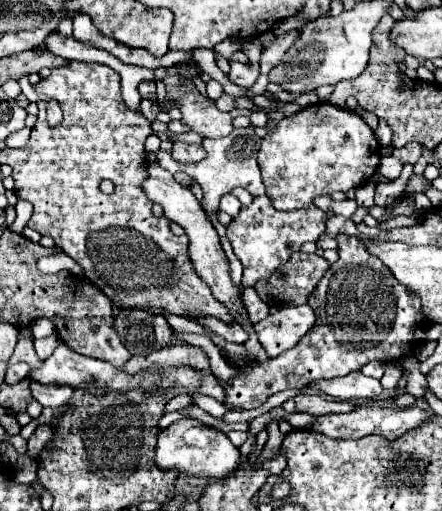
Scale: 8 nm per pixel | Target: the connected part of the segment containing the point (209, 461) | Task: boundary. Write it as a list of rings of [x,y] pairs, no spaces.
[[[179,420],[177,424],[159,432],[155,462],[163,470],[191,474],[203,480],[221,480],[237,470],[237,466],[241,464],[241,452],[231,444],[225,432],[207,428],[197,420]]]

